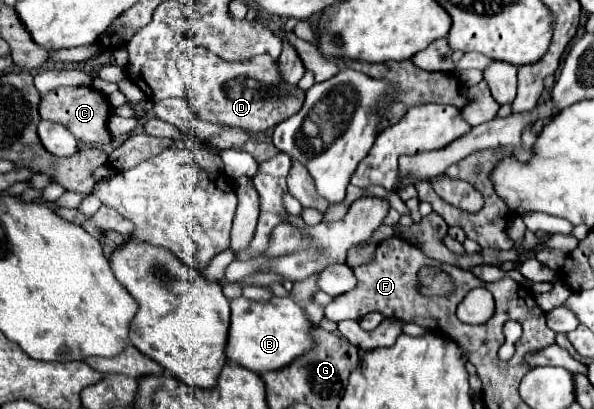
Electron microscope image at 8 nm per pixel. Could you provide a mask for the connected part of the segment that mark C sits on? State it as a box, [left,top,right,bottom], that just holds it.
[40,86,112,146]

